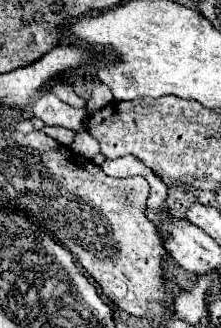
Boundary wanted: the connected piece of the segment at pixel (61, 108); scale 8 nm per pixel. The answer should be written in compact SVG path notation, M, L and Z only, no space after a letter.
M44 92L32 106L32 114L48 126L62 126L76 132L84 132L84 120L88 118L86 110L76 110L56 98L52 92Z

